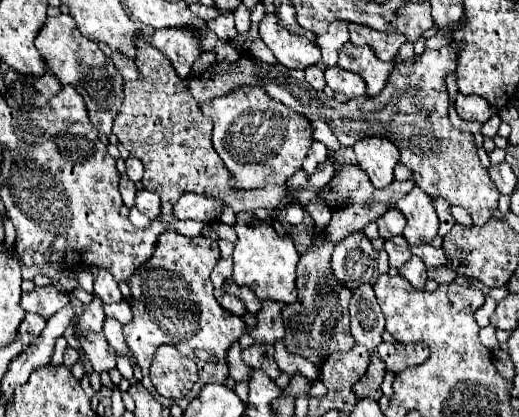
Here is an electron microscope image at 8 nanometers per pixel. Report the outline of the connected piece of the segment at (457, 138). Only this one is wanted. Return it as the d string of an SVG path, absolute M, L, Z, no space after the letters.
M454 44L442 48L442 52L424 50L420 58L408 58L396 66L386 88L378 96L360 96L348 102L338 102L328 98L322 90L312 90L306 84L304 70L288 70L282 64L264 64L248 54L242 54L236 62L216 60L208 70L190 74L186 80L190 94L200 106L238 88L260 86L270 98L280 100L284 106L306 116L310 122L324 120L342 146L352 146L368 136L384 136L398 144L402 154L400 164L412 170L416 186L434 198L462 206L472 216L474 224L482 226L496 212L500 192L476 156L474 134L456 130L448 120L448 92L444 78L450 70L456 70Z

